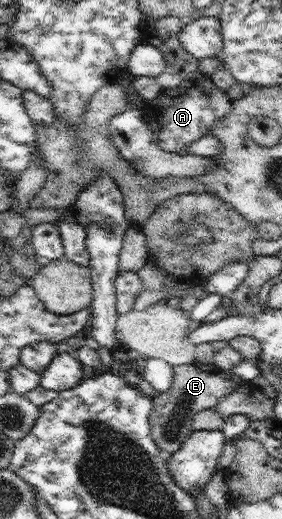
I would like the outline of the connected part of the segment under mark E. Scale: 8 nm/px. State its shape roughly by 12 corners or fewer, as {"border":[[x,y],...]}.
{"border":[[214,366],[174,367],[152,399],[154,442],[169,455],[243,380]]}

